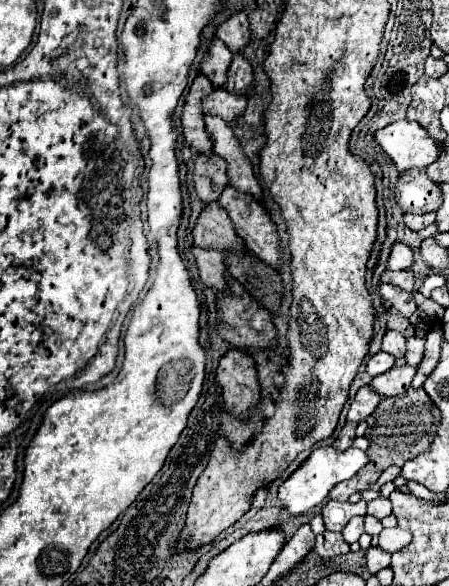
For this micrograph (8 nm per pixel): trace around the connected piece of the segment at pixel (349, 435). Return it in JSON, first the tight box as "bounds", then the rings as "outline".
{"bounds":[333,422,357,450],"outline":[[[347,422],[347,424],[343,426],[339,438],[333,442],[333,448],[337,448],[337,450],[347,450],[347,448],[351,448],[351,444],[353,444],[353,440],[355,440],[355,428],[357,428],[355,422]]]}

